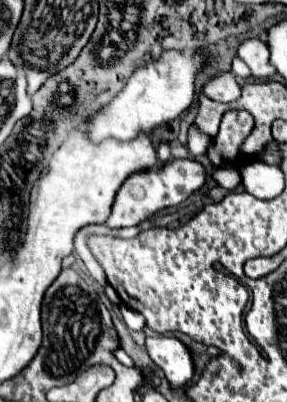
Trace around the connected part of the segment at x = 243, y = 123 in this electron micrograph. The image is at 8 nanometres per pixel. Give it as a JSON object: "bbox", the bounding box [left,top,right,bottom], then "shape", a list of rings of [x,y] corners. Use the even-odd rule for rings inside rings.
{"bbox":[207,111,253,164],"shape":[[[227,111],[221,119],[219,135],[212,141],[207,155],[213,164],[237,163],[239,147],[253,129],[253,117],[247,111]]]}

